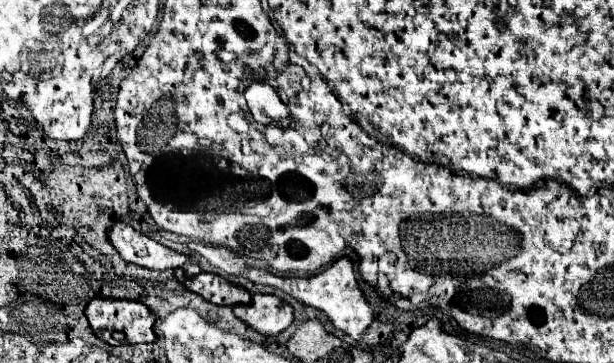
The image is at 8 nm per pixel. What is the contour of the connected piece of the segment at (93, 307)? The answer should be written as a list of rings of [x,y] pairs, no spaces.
[[[95,298],[87,304],[87,320],[97,338],[113,344],[113,332],[123,332],[127,344],[155,342],[155,316],[147,306],[133,300]]]

